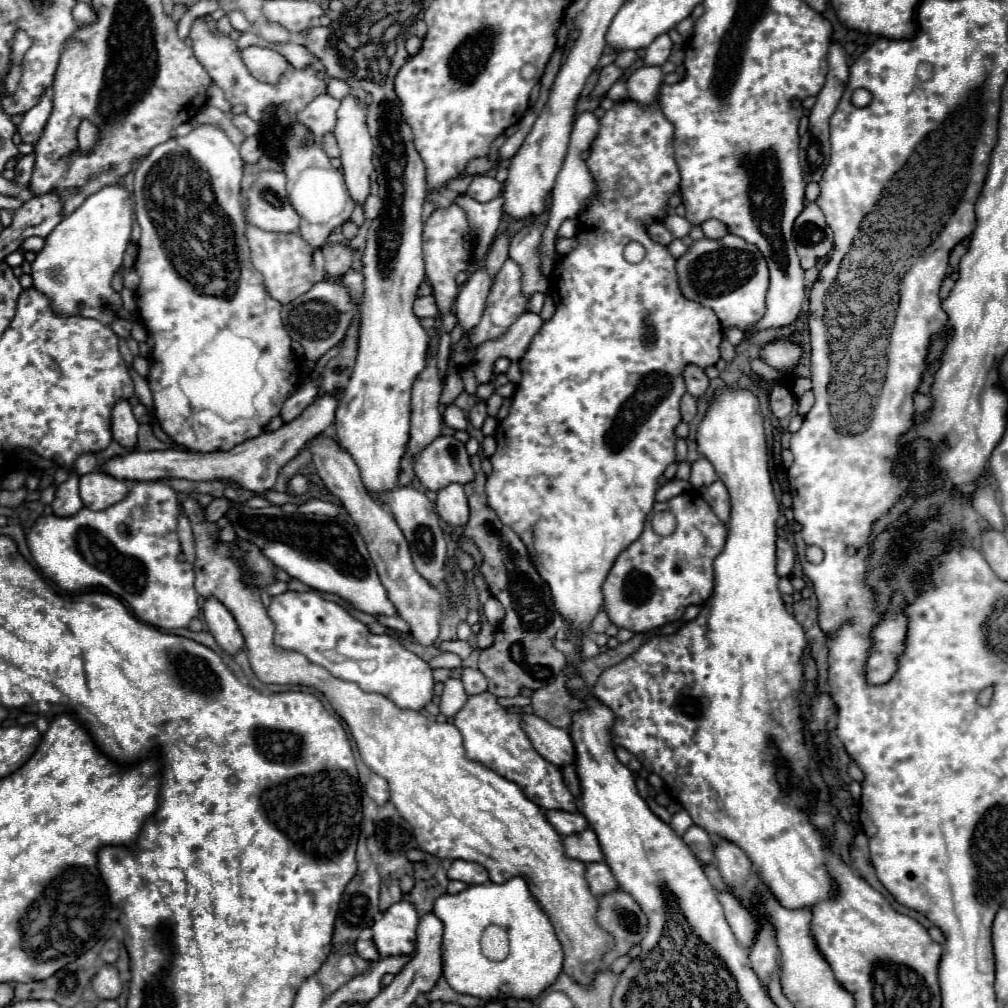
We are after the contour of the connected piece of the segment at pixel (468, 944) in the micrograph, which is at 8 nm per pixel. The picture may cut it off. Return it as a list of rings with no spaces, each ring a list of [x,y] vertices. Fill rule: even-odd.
[[[512,877],[504,881],[502,885],[498,883],[488,883],[488,885],[470,885],[458,895],[442,895],[434,903],[434,915],[438,915],[444,923],[444,977],[452,989],[458,993],[468,993],[480,999],[496,999],[496,997],[516,997],[516,999],[532,999],[540,995],[562,971],[562,961],[564,961],[564,951],[562,945],[554,933],[554,927],[550,925],[550,919],[546,913],[542,913],[542,907],[538,901],[534,901],[534,895],[530,893],[526,881],[522,877]],[[488,925],[500,925],[502,929],[508,931],[510,937],[510,953],[504,961],[490,961],[482,955],[480,949],[480,933]]]

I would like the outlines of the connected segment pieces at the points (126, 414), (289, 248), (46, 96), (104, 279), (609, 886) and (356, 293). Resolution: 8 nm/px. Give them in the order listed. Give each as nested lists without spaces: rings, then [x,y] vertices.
[[[118,401],[112,409],[112,435],[114,441],[122,447],[136,447],[138,421],[132,415],[132,407],[128,401]]]
[[[246,225],[246,241],[250,245],[250,261],[262,273],[264,285],[276,301],[290,303],[306,293],[316,283],[316,269],[312,265],[314,249],[300,237],[300,235],[286,235],[286,233],[268,233],[254,225]]]
[[[44,91],[42,97],[38,99],[38,103],[24,115],[22,123],[18,125],[18,133],[22,137],[24,143],[36,143],[42,135],[42,129],[48,121],[52,113],[52,93],[50,91]]]
[[[122,185],[102,187],[98,193],[66,215],[46,237],[44,249],[32,263],[34,287],[52,299],[60,315],[82,315],[110,325],[122,311],[120,293],[110,285],[114,273],[122,265],[124,251],[132,235],[132,193]]]
[[[604,861],[588,863],[586,865],[586,879],[588,879],[588,885],[596,897],[602,897],[602,893],[612,893],[614,889],[618,889],[614,875],[610,873],[610,867]]]
[[[348,271],[346,275],[342,275],[340,283],[344,283],[344,285],[350,289],[352,297],[354,297],[354,303],[360,305],[360,301],[362,301],[362,289],[364,289],[364,287],[362,287],[362,283],[364,283],[362,273],[360,273],[360,271]]]

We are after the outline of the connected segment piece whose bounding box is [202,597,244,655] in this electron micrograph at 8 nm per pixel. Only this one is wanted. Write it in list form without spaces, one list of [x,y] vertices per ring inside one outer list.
[[[206,597],[202,605],[204,621],[216,643],[230,655],[236,655],[244,647],[242,633],[236,625],[236,619],[232,613],[216,599],[216,597]]]

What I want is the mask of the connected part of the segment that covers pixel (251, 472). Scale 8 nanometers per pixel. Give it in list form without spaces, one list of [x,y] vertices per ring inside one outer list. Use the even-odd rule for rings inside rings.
[[[324,393],[314,399],[310,407],[304,409],[304,413],[294,419],[292,423],[282,425],[278,431],[272,433],[262,433],[258,437],[252,437],[230,451],[212,451],[212,453],[196,453],[196,451],[176,451],[176,449],[166,449],[166,451],[132,451],[124,457],[114,457],[104,465],[104,473],[110,473],[116,479],[122,481],[154,481],[154,479],[170,479],[170,477],[182,477],[190,481],[234,481],[242,489],[250,491],[268,491],[276,483],[278,471],[292,461],[298,451],[322,433],[328,425],[334,423],[334,413],[338,407],[338,393]]]

